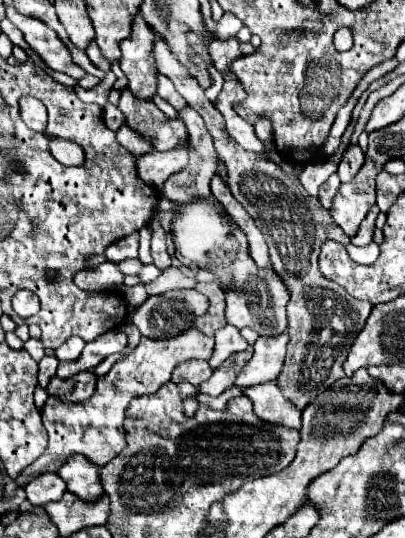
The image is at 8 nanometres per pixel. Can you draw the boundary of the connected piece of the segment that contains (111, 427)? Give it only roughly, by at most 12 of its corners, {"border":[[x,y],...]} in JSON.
{"border":[[142,338],[98,380],[90,402],[48,398],[42,422],[58,464],[102,466],[126,446],[124,410],[214,338]]}

